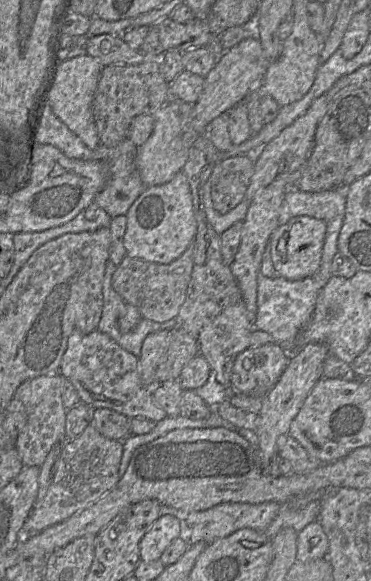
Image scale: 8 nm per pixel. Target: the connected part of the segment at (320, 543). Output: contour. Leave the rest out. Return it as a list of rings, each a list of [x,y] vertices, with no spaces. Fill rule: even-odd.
[[[318,520],[309,523],[298,532],[297,560],[327,559],[328,551],[328,536]]]

